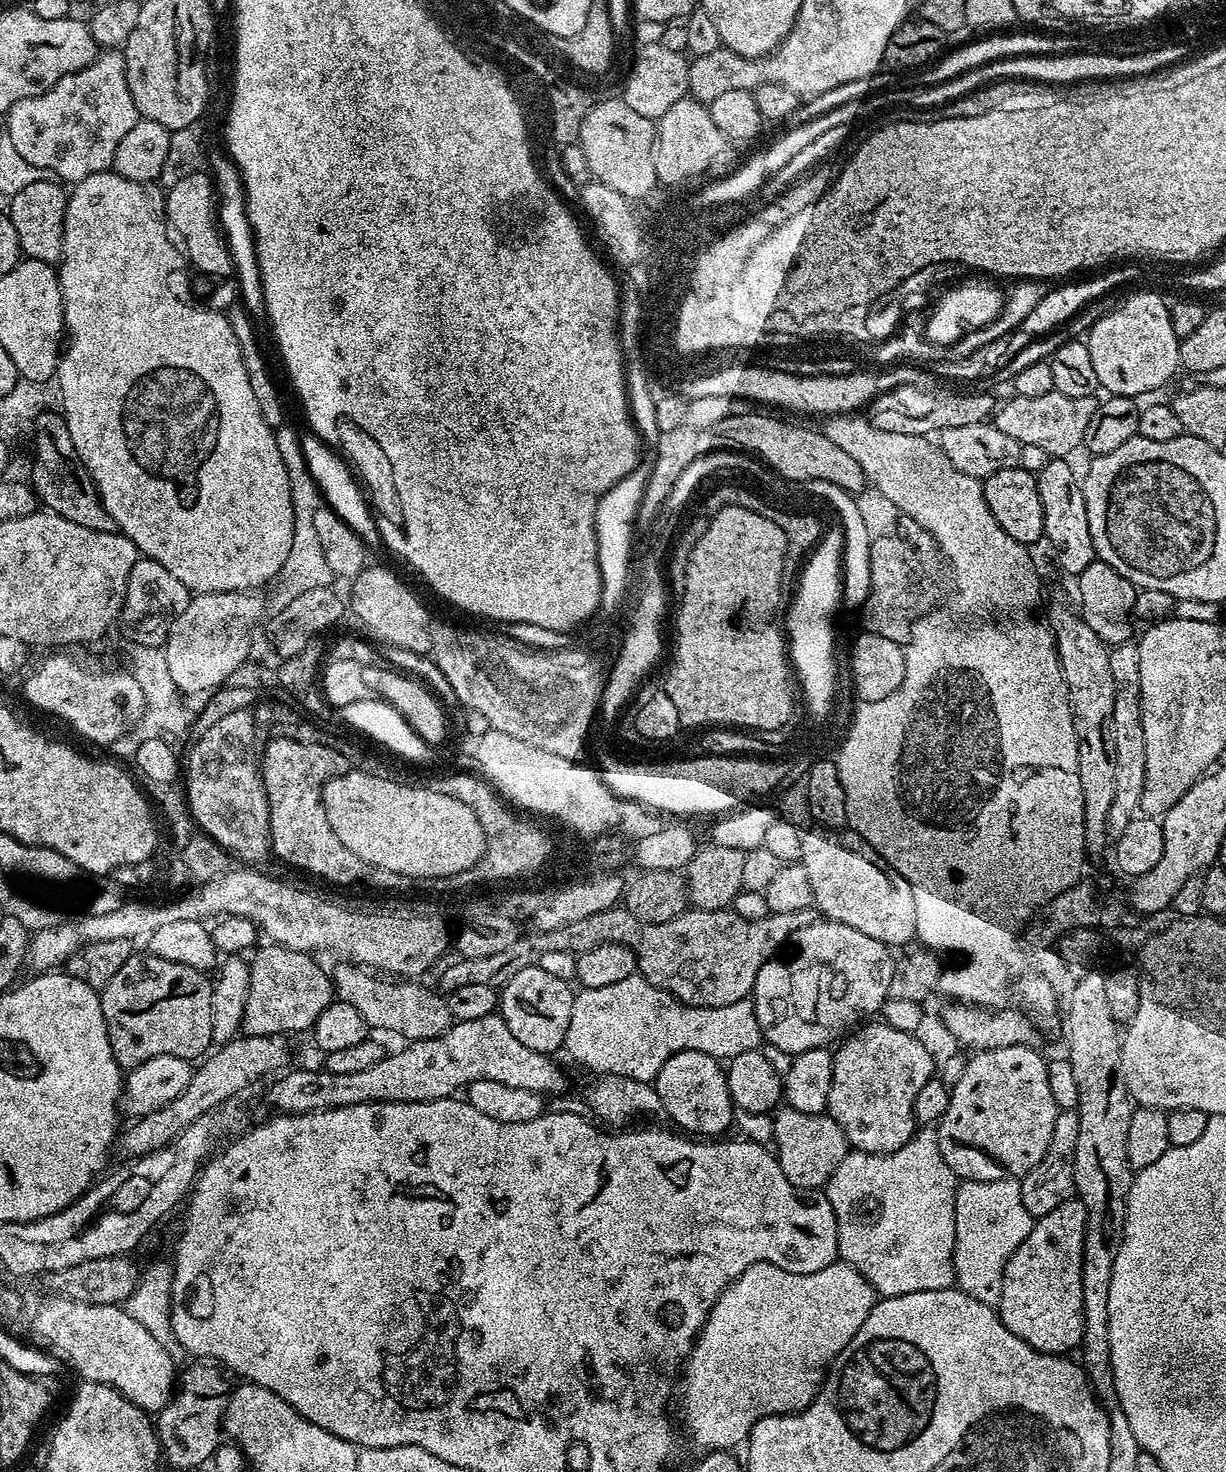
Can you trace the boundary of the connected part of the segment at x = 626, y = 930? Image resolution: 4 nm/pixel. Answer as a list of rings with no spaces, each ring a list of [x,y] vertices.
[[[617,906],[610,910],[598,910],[579,922],[558,926],[558,930],[529,931],[529,936],[517,935],[504,950],[489,954],[486,958],[456,958],[440,972],[441,993],[447,994],[461,986],[490,986],[503,988],[518,970],[531,968],[542,954],[549,950],[566,950],[581,953],[594,946],[621,944],[630,949],[636,959],[636,970],[656,988],[669,992],[689,1008],[730,1006],[730,1002],[749,999],[758,978],[758,970],[771,956],[777,955],[788,940],[802,926],[810,926],[818,919],[815,907],[789,912],[769,912],[766,918],[749,922],[738,918],[728,908],[718,910],[685,910],[670,922],[643,924],[630,914],[630,910]]]

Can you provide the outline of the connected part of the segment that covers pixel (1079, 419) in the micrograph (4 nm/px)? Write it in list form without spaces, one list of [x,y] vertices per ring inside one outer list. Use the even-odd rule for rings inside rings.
[[[1053,391],[1038,398],[1022,398],[1013,395],[999,405],[994,412],[994,422],[998,430],[1010,434],[1020,445],[1029,444],[1046,450],[1051,458],[1068,458],[1071,452],[1084,443],[1086,426],[1090,426],[1090,414],[1094,414],[1098,403],[1096,396],[1086,398],[1066,398],[1066,394]]]

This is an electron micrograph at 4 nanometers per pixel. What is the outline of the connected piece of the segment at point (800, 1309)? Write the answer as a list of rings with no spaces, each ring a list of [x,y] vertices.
[[[843,1262],[826,1266],[814,1274],[790,1274],[790,1270],[782,1270],[773,1264],[750,1266],[750,1270],[741,1274],[716,1299],[708,1315],[708,1321],[704,1323],[700,1335],[696,1338],[696,1343],[692,1345],[692,1355],[688,1357],[682,1368],[682,1383],[678,1388],[678,1404],[680,1400],[680,1412],[684,1415],[684,1428],[692,1435],[693,1442],[704,1452],[732,1450],[735,1449],[735,1444],[743,1445],[747,1441],[748,1431],[754,1426],[754,1422],[758,1422],[758,1418],[798,1412],[801,1408],[805,1408],[814,1399],[821,1384],[824,1383],[824,1374],[828,1371],[828,1365],[848,1345],[850,1338],[854,1338],[854,1334],[858,1334],[858,1326],[862,1326],[862,1322],[866,1322],[877,1299],[878,1293],[870,1286],[868,1279],[857,1268]]]

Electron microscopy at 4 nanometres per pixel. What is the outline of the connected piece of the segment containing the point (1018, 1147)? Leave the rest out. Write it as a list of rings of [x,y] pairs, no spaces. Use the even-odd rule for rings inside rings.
[[[1002,1046],[964,1060],[962,1078],[950,1088],[950,1106],[935,1129],[942,1158],[960,1180],[1024,1176],[1046,1154],[1058,1111],[1046,1079],[1048,1060],[1026,1046]]]

